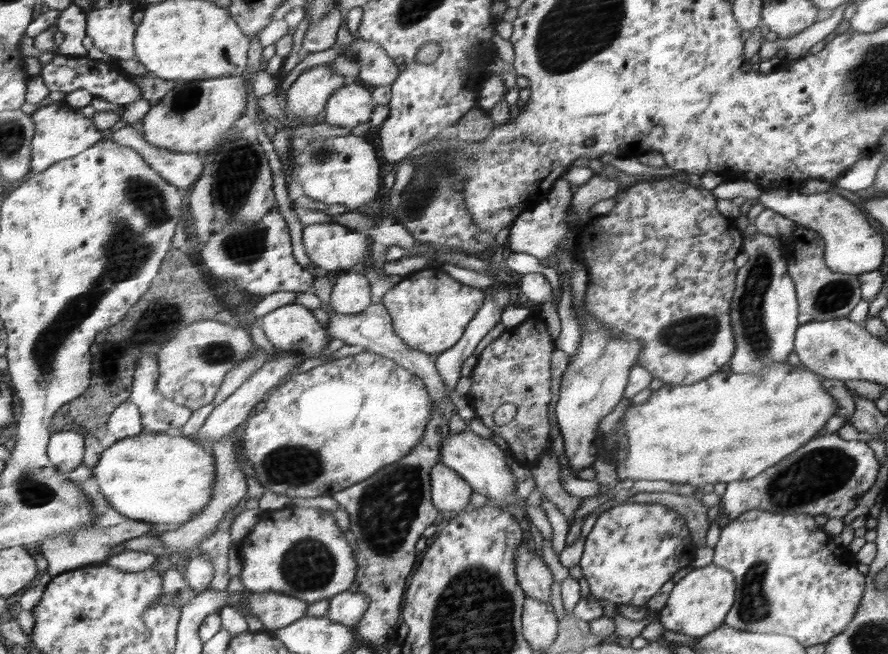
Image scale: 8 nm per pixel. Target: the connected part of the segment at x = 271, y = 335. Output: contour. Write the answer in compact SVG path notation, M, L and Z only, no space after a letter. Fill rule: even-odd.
M295 302L276 308L263 316L261 328L276 350L282 353L298 353L306 358L321 357L321 352L330 343L326 327L318 323L310 309Z

